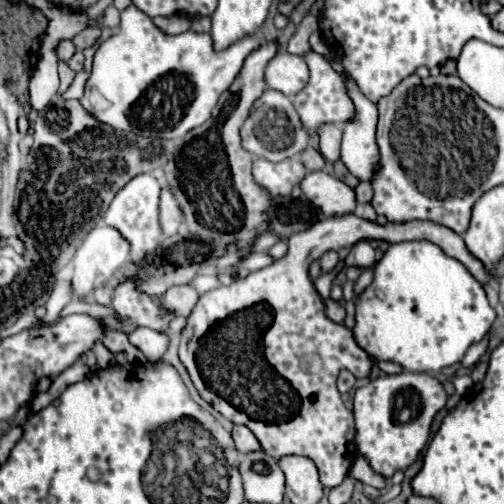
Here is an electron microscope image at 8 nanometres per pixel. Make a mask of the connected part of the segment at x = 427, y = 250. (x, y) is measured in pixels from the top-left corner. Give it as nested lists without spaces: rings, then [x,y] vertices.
[[[408,241],[390,245],[374,267],[372,285],[356,299],[354,337],[376,361],[394,361],[404,371],[440,371],[460,363],[472,343],[478,343],[492,327],[496,311],[490,307],[482,283],[456,259],[444,255],[428,241]]]

